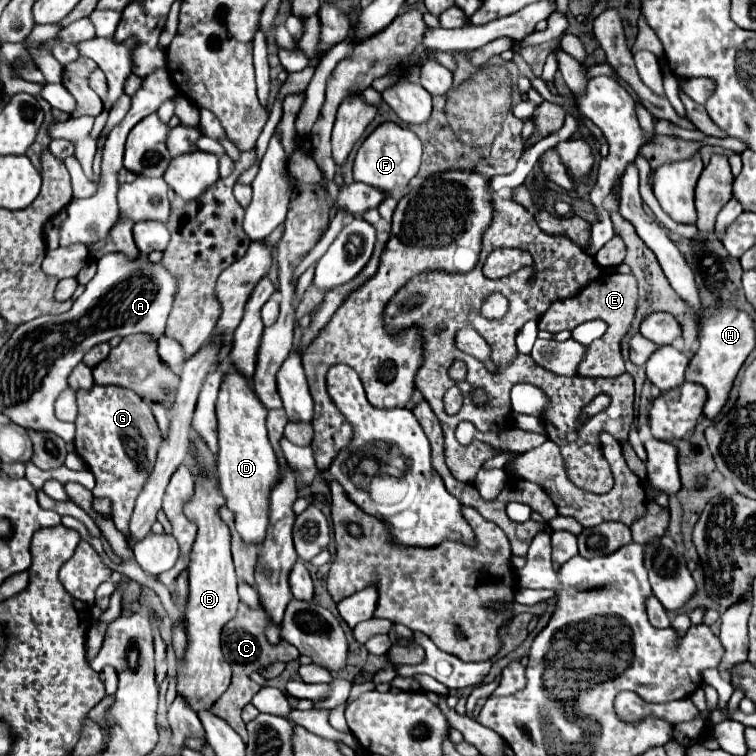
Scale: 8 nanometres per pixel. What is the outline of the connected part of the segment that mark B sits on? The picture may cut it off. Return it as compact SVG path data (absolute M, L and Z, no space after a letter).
M189 449L189 469L195 475L195 493L193 497L185 503L183 511L185 515L197 523L199 533L191 551L191 563L189 563L189 599L185 605L185 631L187 631L187 647L183 657L177 661L177 695L181 695L187 705L199 713L203 709L209 709L229 687L231 683L231 667L223 659L221 653L221 629L225 621L233 619L233 613L237 611L239 605L239 595L237 595L237 577L233 569L233 559L231 559L231 531L219 517L219 509L225 505L225 497L221 495L215 479L215 471L207 471L199 459L195 457L195 451Z

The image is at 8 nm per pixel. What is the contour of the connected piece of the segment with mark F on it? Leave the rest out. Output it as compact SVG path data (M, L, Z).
M391 121L381 123L357 149L357 155L353 161L353 179L373 185L385 193L393 191L395 187L405 187L419 171L421 151L423 151L423 145L411 129L405 129Z

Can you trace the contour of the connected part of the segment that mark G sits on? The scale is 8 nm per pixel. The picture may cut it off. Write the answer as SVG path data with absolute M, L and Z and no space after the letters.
M93 385L91 389L79 389L77 405L79 405L79 415L75 419L75 425L77 425L75 451L87 463L89 471L97 479L93 495L109 497L113 501L115 527L121 533L125 533L125 529L129 527L129 517L133 513L133 501L137 499L137 493L141 491L141 485L145 485L145 477L149 477L149 469L153 469L157 449L163 441L161 431L151 413L151 407L135 391L119 387L119 385Z

